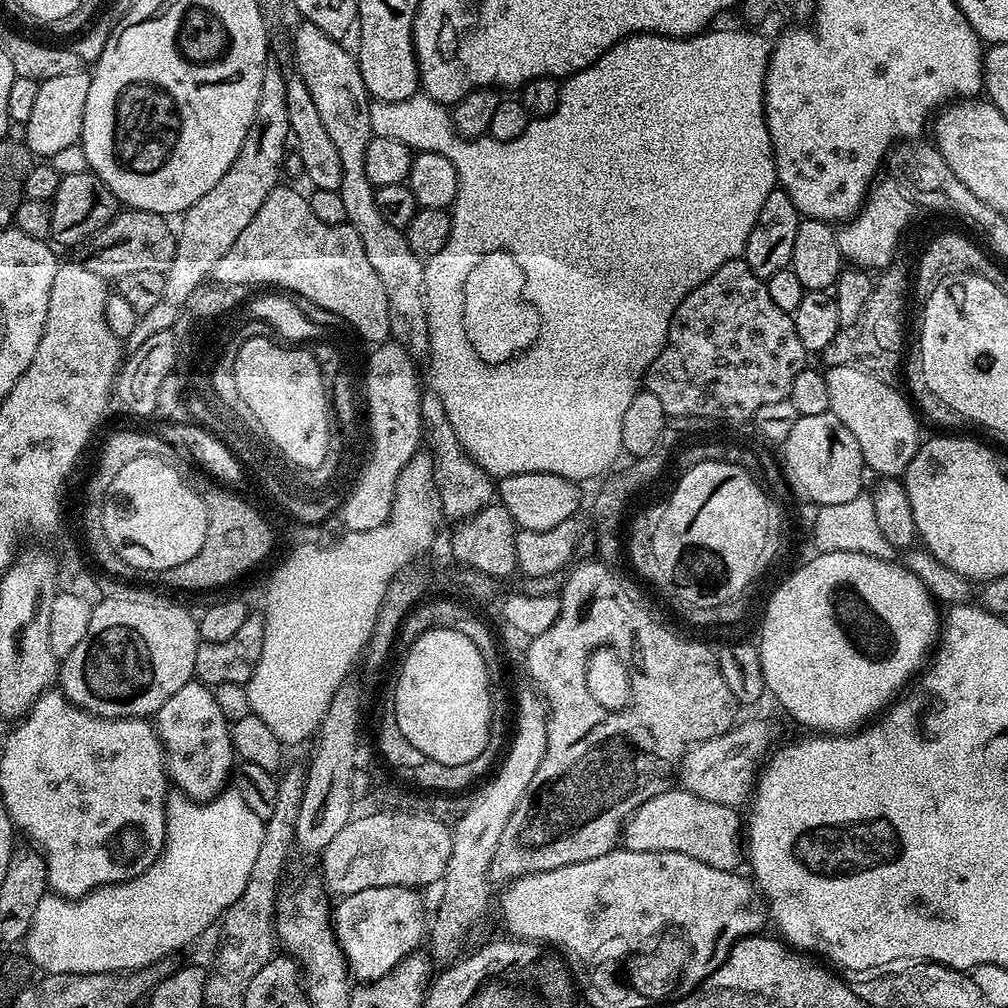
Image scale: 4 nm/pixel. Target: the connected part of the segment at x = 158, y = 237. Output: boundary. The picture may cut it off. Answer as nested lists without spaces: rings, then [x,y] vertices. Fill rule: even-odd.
[[[117,211],[116,217],[87,241],[82,263],[86,270],[98,274],[106,282],[115,282],[122,274],[134,274],[138,270],[165,273],[176,257],[176,232],[173,225],[171,228],[168,224],[171,223],[165,217],[153,212]]]

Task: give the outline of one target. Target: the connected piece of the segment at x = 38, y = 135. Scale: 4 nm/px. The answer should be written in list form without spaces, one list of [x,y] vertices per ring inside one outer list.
[[[79,70],[76,74],[59,75],[58,78],[40,82],[38,95],[26,126],[26,144],[33,157],[51,158],[66,146],[80,143],[82,118],[86,114],[86,94],[90,94],[91,75]]]

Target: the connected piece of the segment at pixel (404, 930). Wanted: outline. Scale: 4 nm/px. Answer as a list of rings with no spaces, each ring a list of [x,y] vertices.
[[[374,886],[370,890],[358,890],[358,894],[350,894],[335,905],[332,913],[332,926],[336,929],[336,940],[344,951],[344,957],[348,960],[349,973],[357,981],[367,982],[382,978],[398,962],[412,955],[419,949],[420,939],[426,936],[426,920],[424,924],[424,900],[421,893],[415,888],[403,888],[402,886]]]

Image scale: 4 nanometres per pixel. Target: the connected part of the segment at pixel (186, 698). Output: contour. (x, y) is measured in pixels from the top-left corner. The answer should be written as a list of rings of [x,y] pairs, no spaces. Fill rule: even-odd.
[[[192,679],[156,712],[154,727],[166,757],[169,781],[189,800],[213,800],[225,791],[234,767],[230,721],[214,702],[212,688]]]

